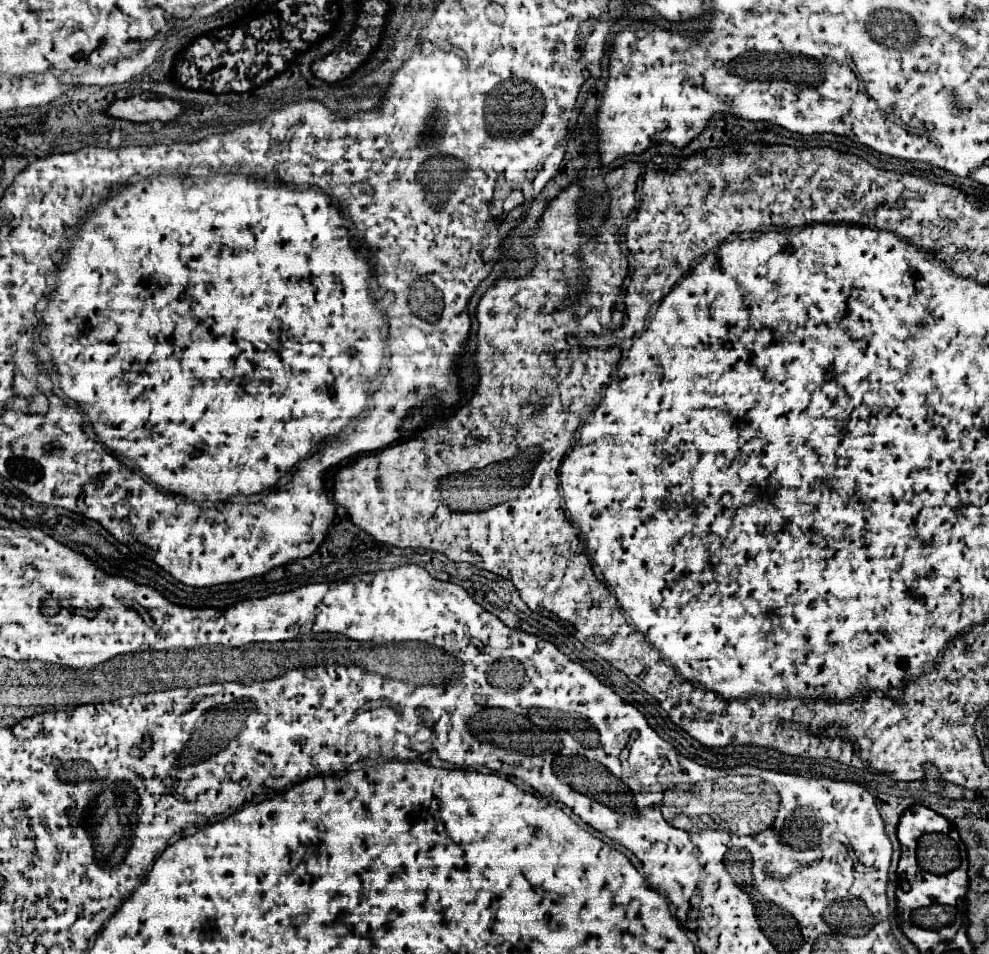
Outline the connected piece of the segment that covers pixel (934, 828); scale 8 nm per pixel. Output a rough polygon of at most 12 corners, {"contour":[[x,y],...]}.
{"contour":[[925,806],[909,808],[897,826],[901,844],[949,834],[951,822]]}

